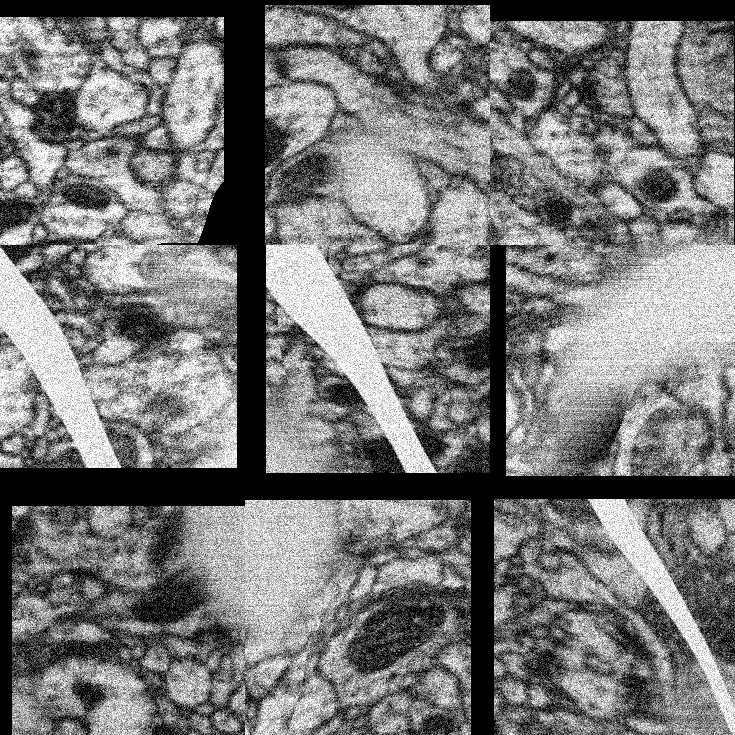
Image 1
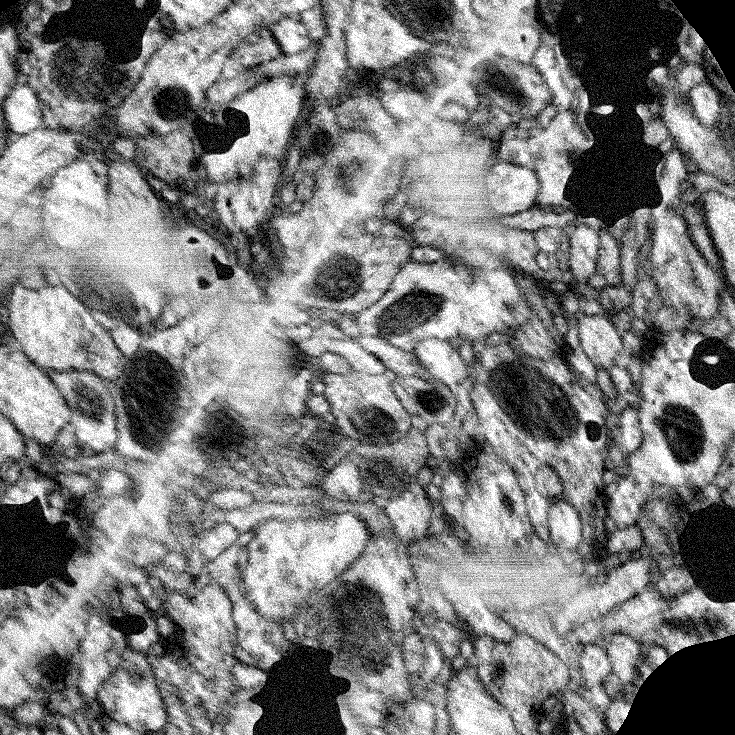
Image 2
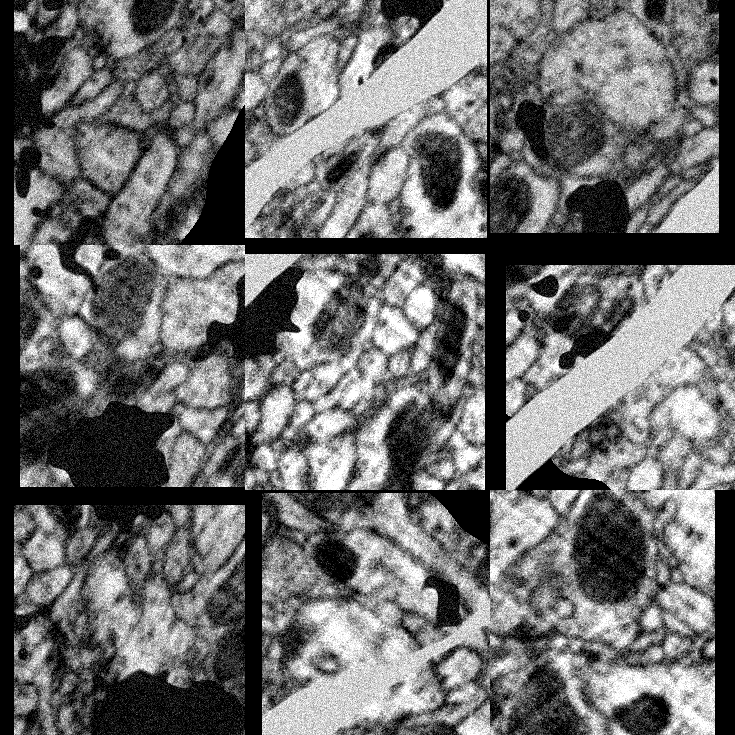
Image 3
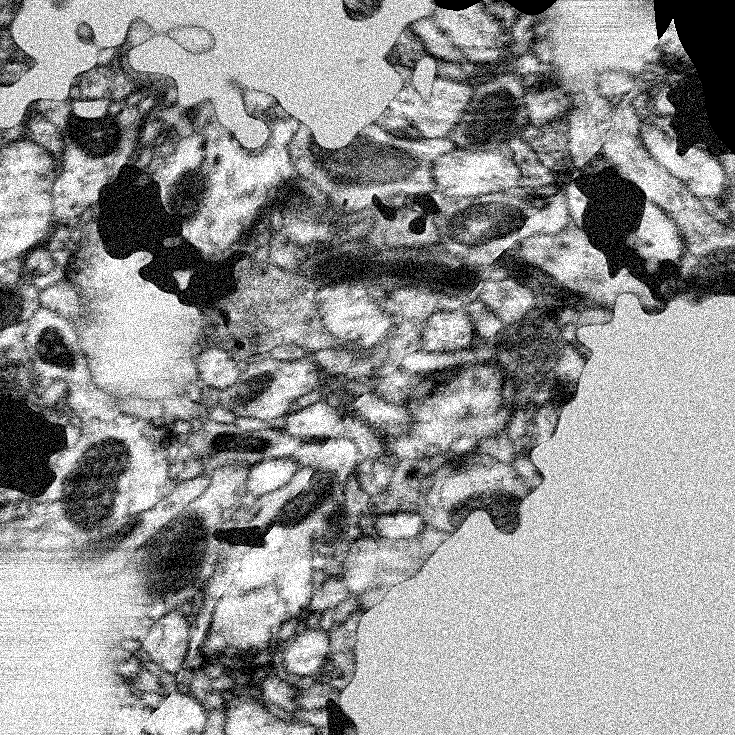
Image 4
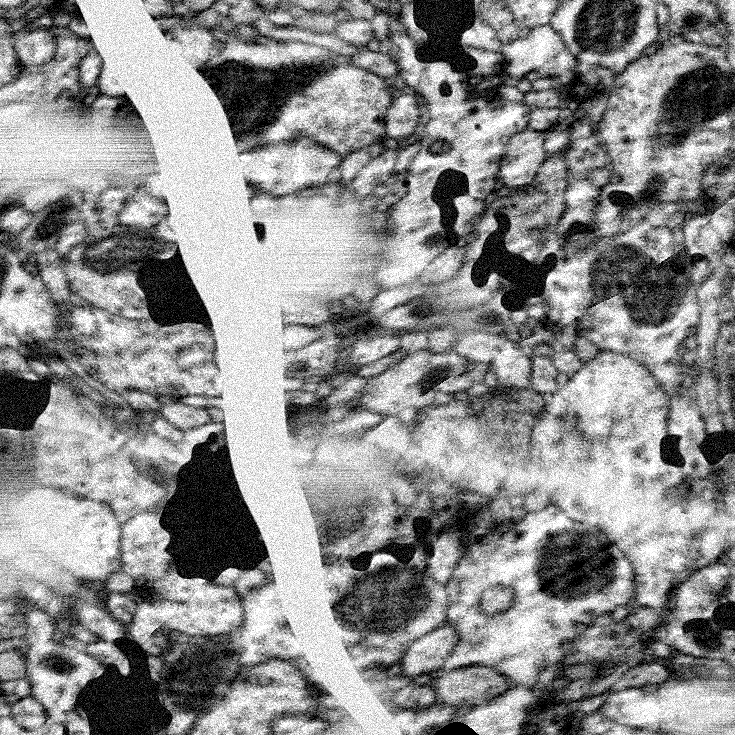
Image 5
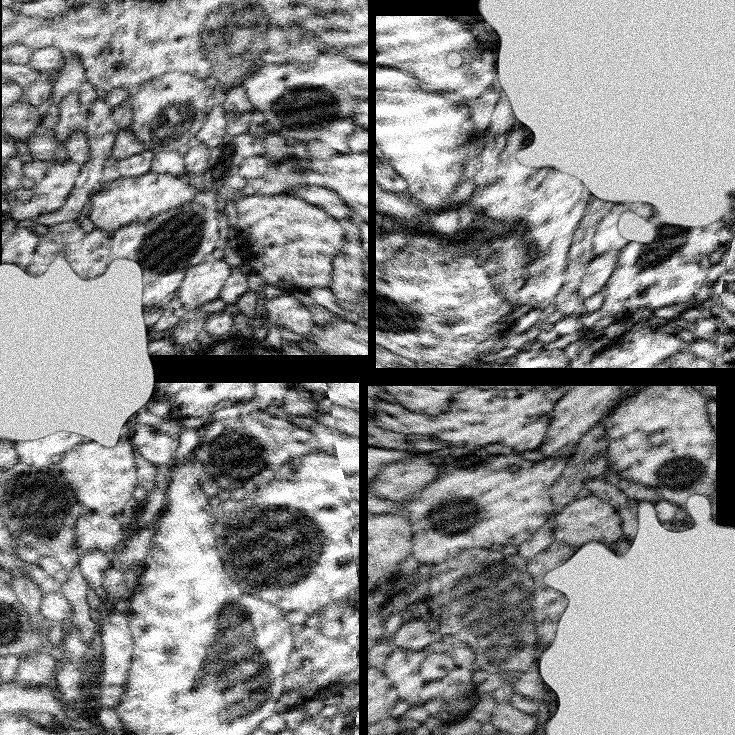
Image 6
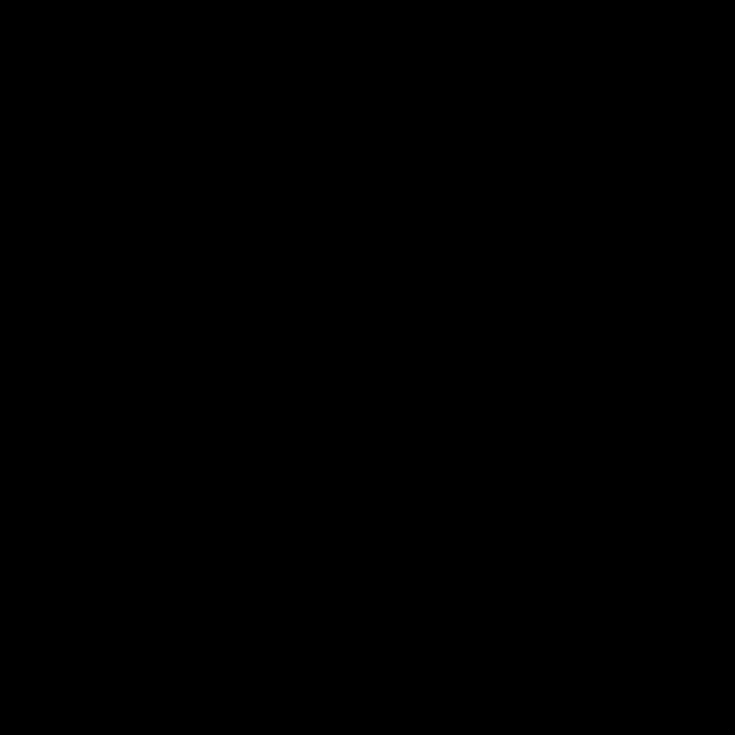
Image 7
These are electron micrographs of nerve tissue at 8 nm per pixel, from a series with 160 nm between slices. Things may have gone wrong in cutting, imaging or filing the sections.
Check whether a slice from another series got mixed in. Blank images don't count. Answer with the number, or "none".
none

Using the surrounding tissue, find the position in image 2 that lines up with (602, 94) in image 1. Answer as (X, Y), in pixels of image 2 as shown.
(170, 162)

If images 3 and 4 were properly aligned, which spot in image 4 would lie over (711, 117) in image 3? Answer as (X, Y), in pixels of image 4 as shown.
(188, 381)

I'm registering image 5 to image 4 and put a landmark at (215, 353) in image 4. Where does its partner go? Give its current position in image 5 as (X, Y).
(522, 402)

